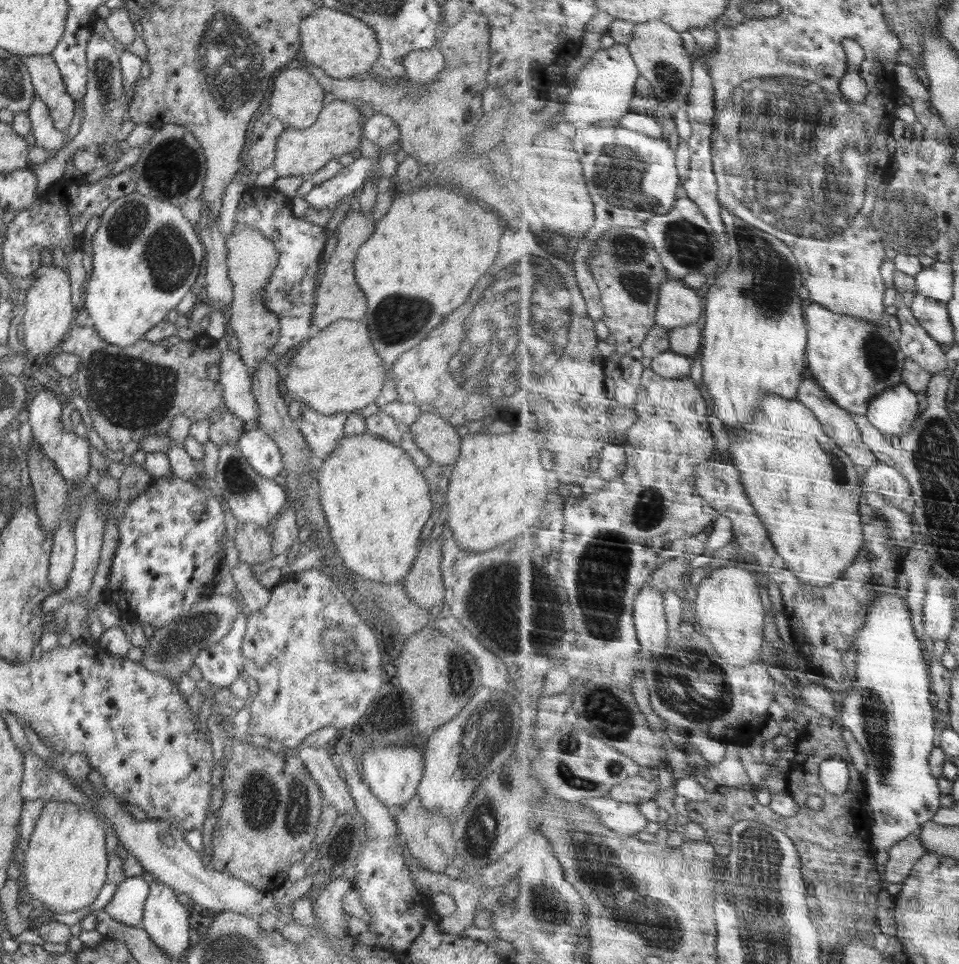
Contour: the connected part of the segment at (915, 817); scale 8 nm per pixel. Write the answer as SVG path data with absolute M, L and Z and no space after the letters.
M896 583L890 591L885 587L882 595L873 600L870 616L866 618L866 628L857 636L857 649L860 650L860 664L857 666L856 682L848 697L841 702L841 719L862 743L869 760L866 781L869 805L875 813L873 842L876 849L889 851L898 842L918 833L924 825L934 820L942 808L942 791L939 778L931 767L931 754L936 748L936 712L932 706L932 678L928 670L928 660L920 637L913 626L913 613L909 601L898 594Z

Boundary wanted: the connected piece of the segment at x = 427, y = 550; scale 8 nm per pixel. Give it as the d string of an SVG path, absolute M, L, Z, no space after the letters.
M426 539L420 546L414 566L410 568L408 576L402 582L408 599L423 610L444 604L445 587L440 564L442 564L442 539L434 541Z

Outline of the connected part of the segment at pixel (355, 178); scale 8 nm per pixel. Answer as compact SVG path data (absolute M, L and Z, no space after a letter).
M361 156L348 166L343 166L341 172L330 180L313 185L304 200L312 209L334 211L342 198L356 194L358 188L362 188L370 177L376 176L380 176L379 158Z

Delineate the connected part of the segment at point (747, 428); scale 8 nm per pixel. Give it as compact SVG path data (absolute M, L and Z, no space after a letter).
M780 395L764 397L757 420L744 425L742 430L734 427L730 439L729 450L742 471L742 482L789 570L806 584L822 588L842 580L846 568L854 566L865 541L860 502L866 493L862 491L863 478L856 470L854 459L829 435L806 403Z

